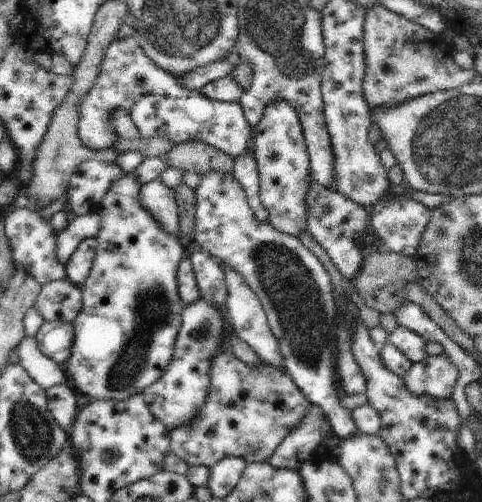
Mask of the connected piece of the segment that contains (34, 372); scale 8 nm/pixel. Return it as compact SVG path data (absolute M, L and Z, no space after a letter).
M24 337L16 348L17 361L34 382L45 391L58 384L69 383L64 365L59 365L38 350L35 338Z

